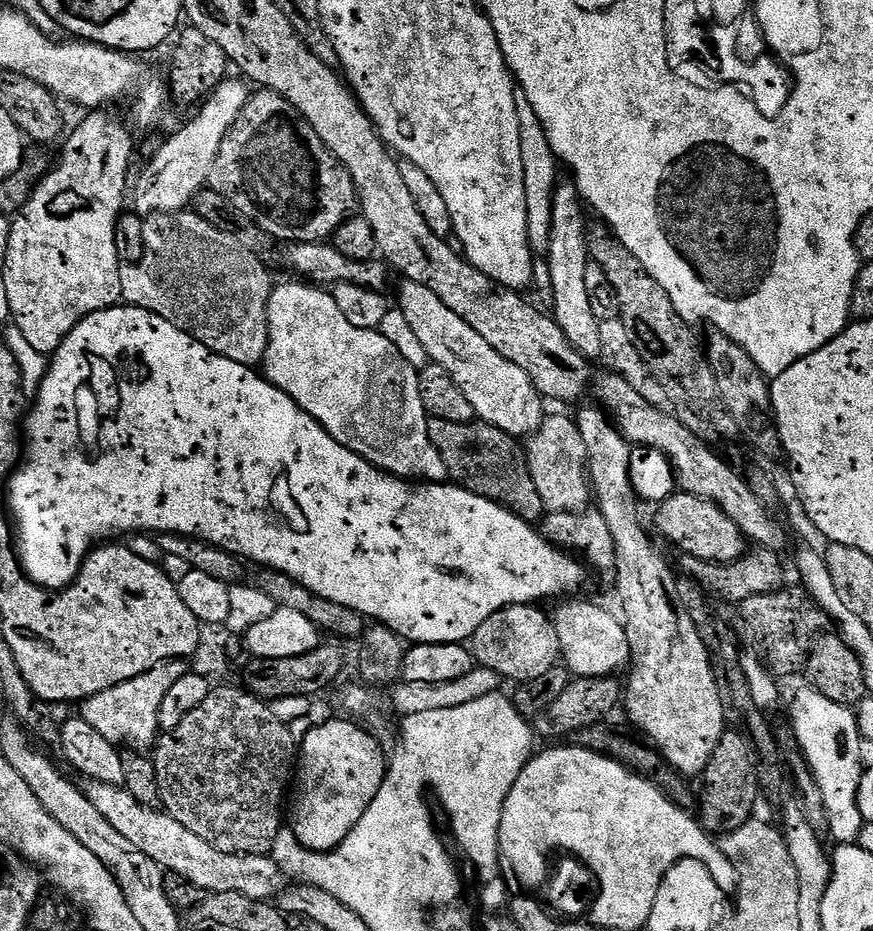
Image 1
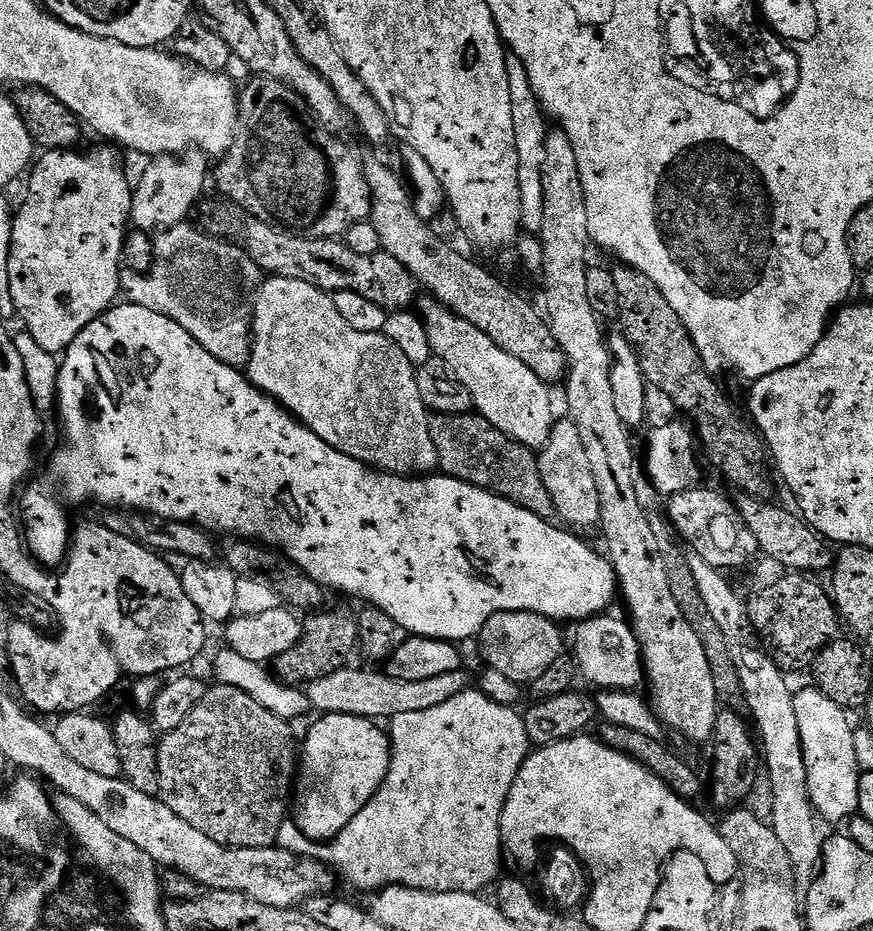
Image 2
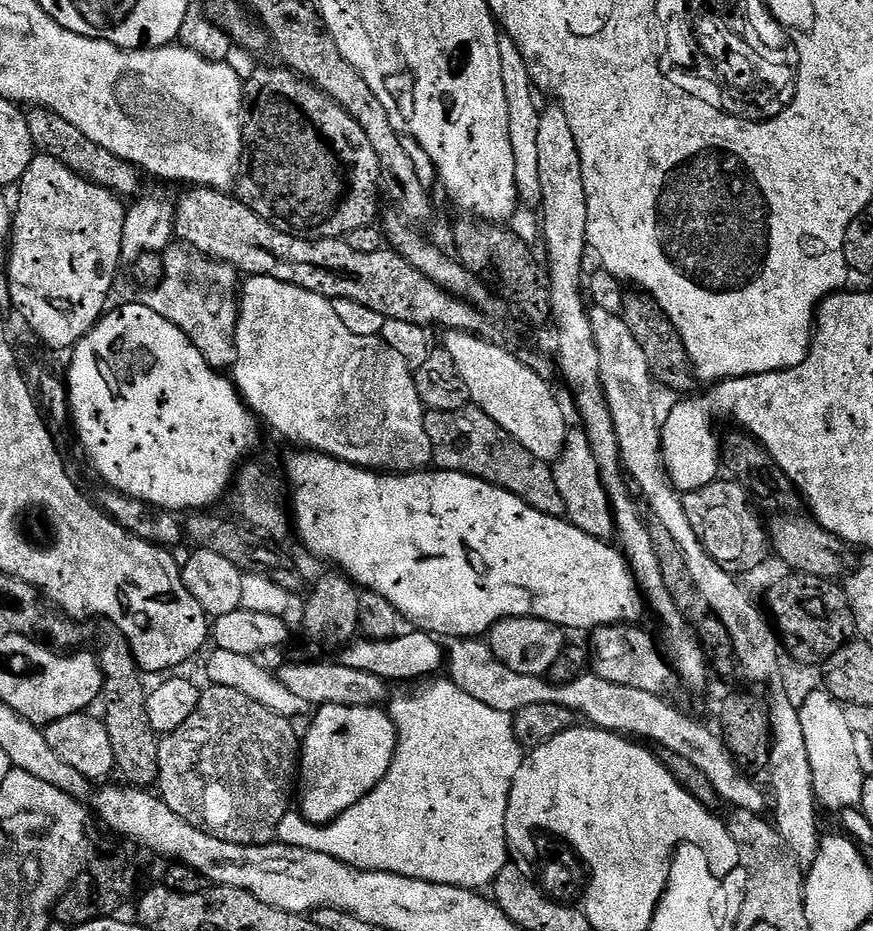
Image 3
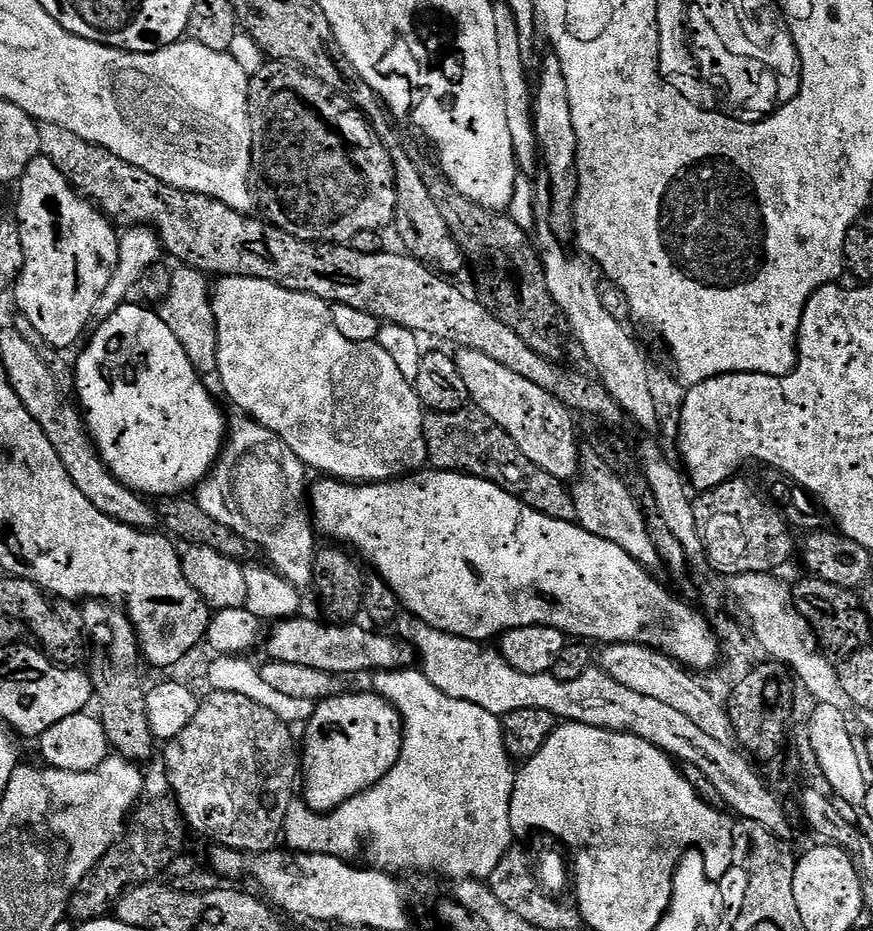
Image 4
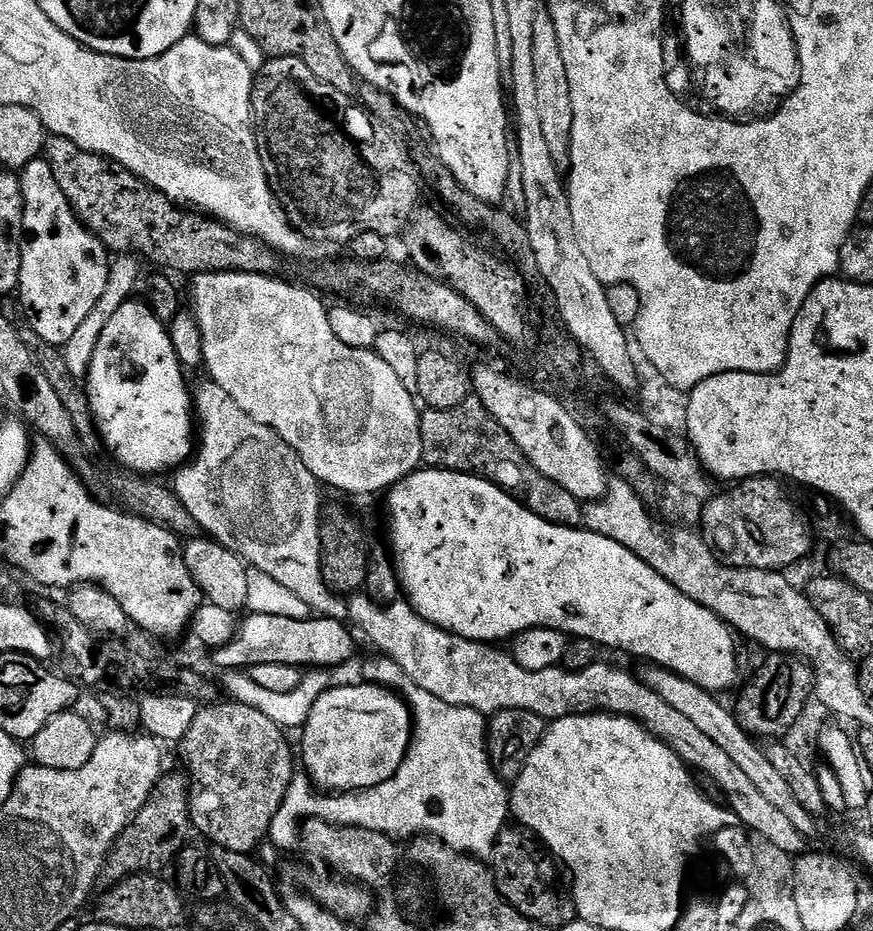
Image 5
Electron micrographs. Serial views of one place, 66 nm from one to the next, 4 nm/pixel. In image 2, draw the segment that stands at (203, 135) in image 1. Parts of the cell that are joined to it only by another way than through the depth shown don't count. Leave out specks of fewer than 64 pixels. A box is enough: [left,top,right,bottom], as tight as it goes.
[130,150,210,234]

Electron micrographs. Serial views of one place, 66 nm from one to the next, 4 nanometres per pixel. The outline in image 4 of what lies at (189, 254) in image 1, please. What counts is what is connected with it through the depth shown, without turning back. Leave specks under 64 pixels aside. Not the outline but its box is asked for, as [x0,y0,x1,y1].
[158,266,218,374]

